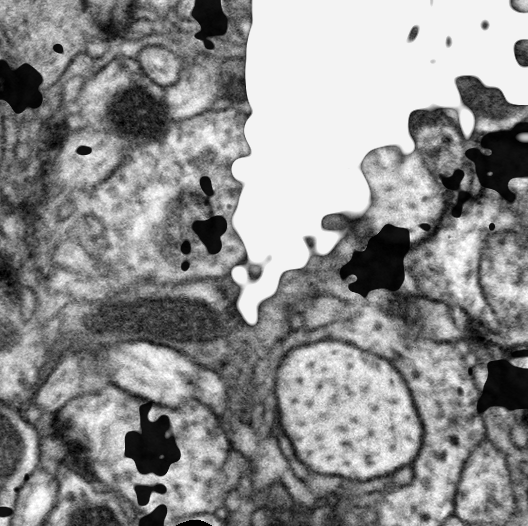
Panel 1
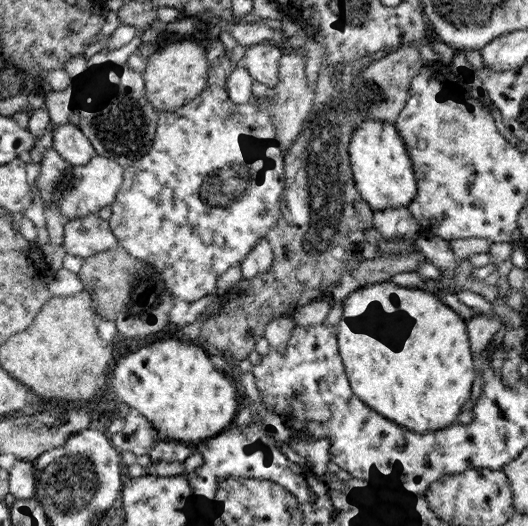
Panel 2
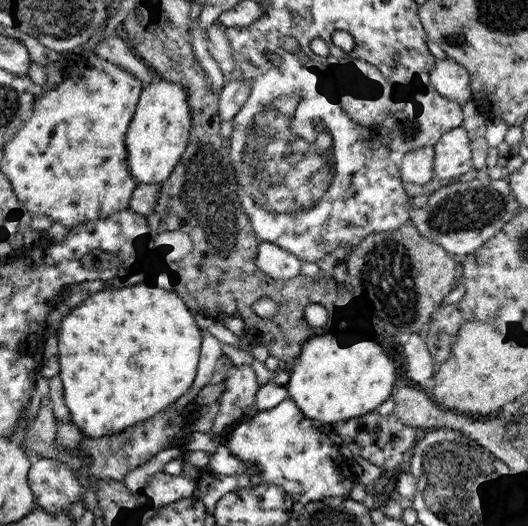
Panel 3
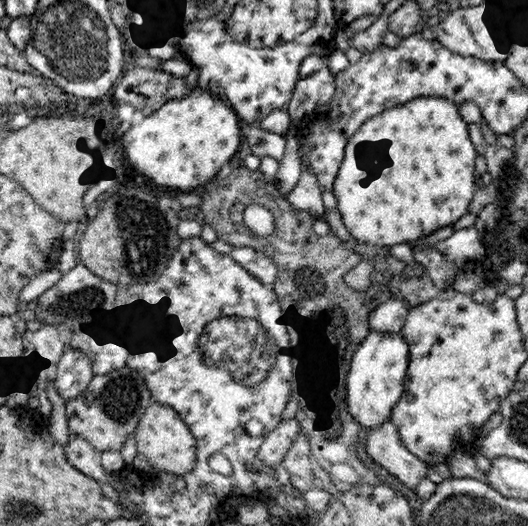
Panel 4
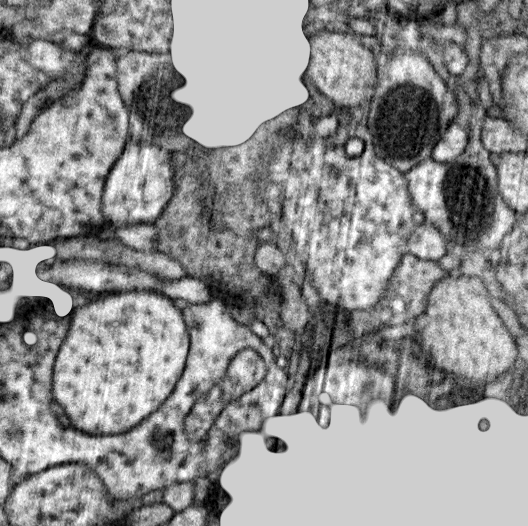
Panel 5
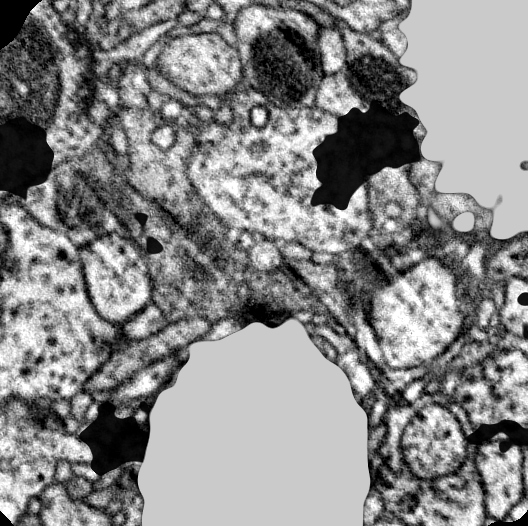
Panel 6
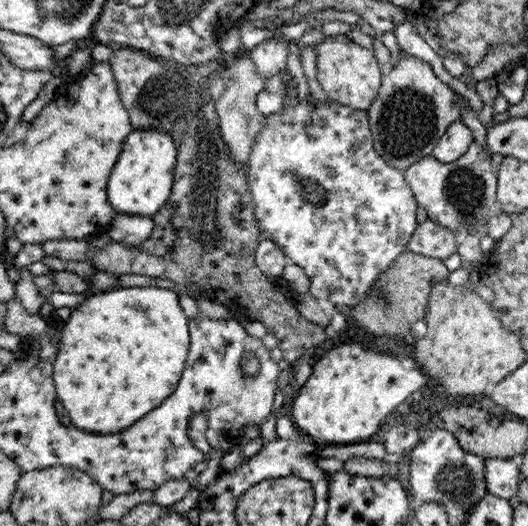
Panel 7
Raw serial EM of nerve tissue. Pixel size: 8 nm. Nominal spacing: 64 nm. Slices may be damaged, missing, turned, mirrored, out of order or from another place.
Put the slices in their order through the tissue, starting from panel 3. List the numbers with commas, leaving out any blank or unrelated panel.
3, 4, 1, 2, 7, 6, 5

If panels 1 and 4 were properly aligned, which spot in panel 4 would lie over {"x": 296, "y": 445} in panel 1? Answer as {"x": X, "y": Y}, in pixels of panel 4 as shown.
{"x": 444, "y": 221}

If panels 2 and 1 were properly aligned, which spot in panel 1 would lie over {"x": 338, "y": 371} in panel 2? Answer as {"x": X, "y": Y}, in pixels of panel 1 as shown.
{"x": 367, "y": 345}

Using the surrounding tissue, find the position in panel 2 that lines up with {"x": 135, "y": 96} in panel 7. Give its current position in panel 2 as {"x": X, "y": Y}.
{"x": 392, "y": 96}

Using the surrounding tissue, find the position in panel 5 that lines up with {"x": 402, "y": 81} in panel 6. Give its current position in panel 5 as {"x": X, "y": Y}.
{"x": 486, "y": 211}

